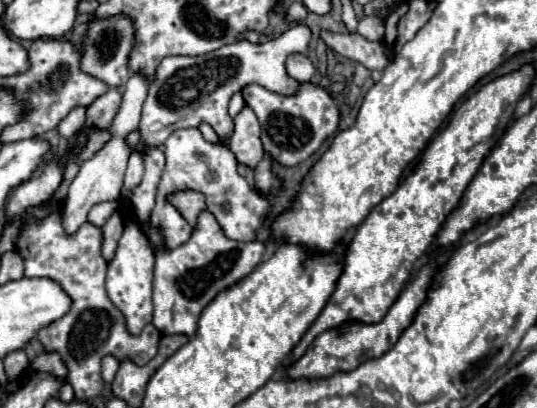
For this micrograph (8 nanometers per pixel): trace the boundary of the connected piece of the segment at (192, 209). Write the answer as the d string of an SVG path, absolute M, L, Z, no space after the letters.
M186 190L184 194L172 194L170 202L184 214L184 218L188 218L188 222L194 226L196 224L196 216L206 208L204 196L196 194L192 190Z

